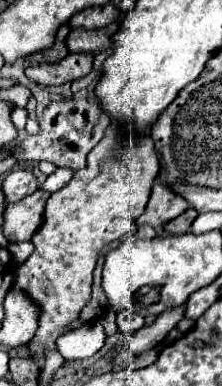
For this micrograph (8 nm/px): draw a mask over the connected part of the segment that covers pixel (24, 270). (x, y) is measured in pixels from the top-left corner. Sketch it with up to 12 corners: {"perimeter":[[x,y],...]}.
{"perimeter":[[110,124],[48,198],[18,268],[32,360],[90,302],[102,248],[136,230],[160,162]]}

